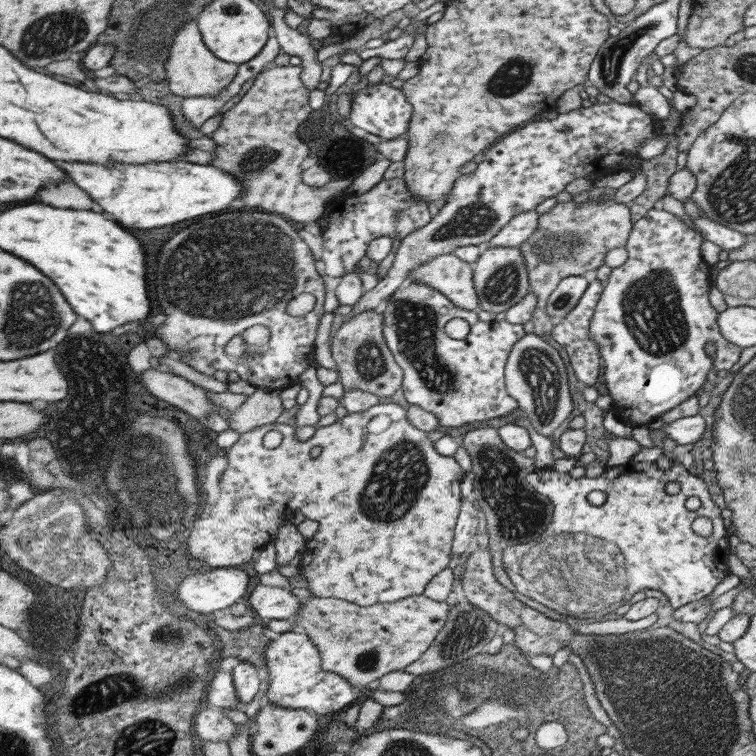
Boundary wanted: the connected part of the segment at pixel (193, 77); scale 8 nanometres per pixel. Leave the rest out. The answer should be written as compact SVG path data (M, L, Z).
M193 20L183 22L173 34L173 40L167 48L164 67L167 71L169 92L184 98L216 95L223 87L231 84L237 72L236 64L219 60L211 54L210 50L207 50L201 40L197 24Z

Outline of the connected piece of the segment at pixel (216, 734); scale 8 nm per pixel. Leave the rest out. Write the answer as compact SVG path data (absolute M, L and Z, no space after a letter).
M205 700L201 709L194 716L196 734L203 740L217 742L223 740L228 743L236 734L236 724L229 720L225 713L218 708L211 707Z

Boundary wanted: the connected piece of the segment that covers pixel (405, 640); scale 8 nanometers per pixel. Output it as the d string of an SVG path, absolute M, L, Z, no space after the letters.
M413 595L395 602L359 606L335 598L308 597L290 619L294 630L305 633L320 654L324 671L342 676L355 689L373 686L378 678L417 660L447 618L446 602Z

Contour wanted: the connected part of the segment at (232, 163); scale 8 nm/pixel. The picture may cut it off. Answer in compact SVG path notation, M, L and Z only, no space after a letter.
M269 63L252 78L251 87L235 105L222 114L220 123L212 132L210 138L217 144L217 148L211 152L216 155L207 165L231 173L242 184L242 195L237 199L241 200L246 208L252 207L265 213L283 216L289 221L306 223L317 220L324 210L325 203L345 192L352 180L329 182L324 189L306 185L301 180L302 170L299 166L307 156L307 146L299 142L297 126L311 112L307 105L309 90L303 86L299 78L301 69L299 65L278 66Z

